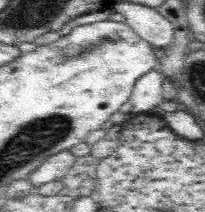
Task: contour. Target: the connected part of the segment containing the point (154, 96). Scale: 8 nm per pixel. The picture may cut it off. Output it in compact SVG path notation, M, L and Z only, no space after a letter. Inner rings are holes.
M155 70L141 76L135 83L129 98L132 115L142 113L150 114L157 106L162 104L163 77Z

